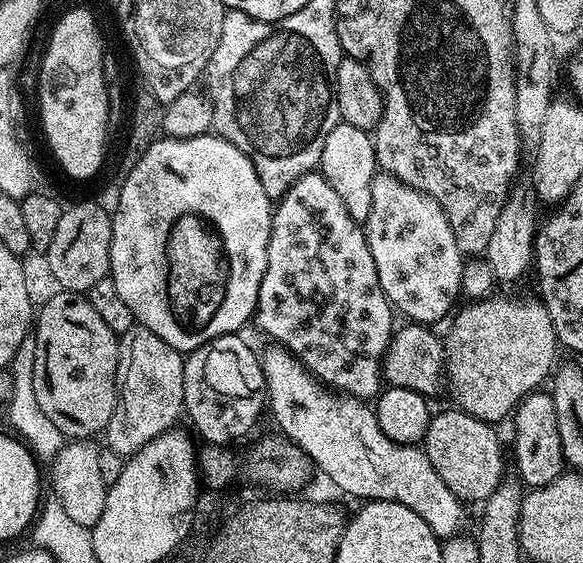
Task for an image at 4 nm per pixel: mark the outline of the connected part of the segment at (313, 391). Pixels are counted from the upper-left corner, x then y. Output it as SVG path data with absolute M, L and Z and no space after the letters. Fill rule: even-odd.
M271 344L270 349L261 350L260 360L262 363L262 370L264 371L264 379L266 380L266 396L268 398L268 411L274 415L274 421L278 424L277 432L288 438L292 443L296 443L300 446L305 453L310 456L311 466L315 470L318 469L339 489L342 493L347 493L350 497L362 497L363 502L367 501L395 501L396 503L404 503L404 507L412 507L412 511L416 511L416 515L420 515L420 519L424 519L424 523L428 523L428 527L432 527L432 531L440 539L447 537L456 537L463 532L462 520L465 519L466 513L464 510L464 502L460 500L456 495L452 495L452 491L448 491L448 487L444 484L444 479L440 479L440 475L436 475L436 467L432 467L432 463L428 463L428 455L425 448L418 445L401 445L396 443L392 439L388 439L388 435L384 435L384 431L380 431L380 423L378 422L377 412L373 408L370 409L365 400L356 397L347 397L345 395L339 395L326 388L321 381L315 379L311 373L301 364L294 356L282 348L281 345Z

